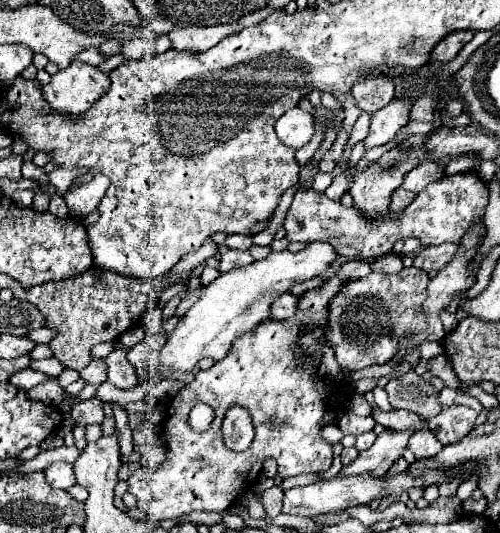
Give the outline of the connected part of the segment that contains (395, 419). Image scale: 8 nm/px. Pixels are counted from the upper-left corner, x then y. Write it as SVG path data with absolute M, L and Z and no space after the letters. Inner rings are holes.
M378 406L372 408L372 418L382 424L382 426L400 426L400 430L404 430L404 426L416 426L416 430L426 428L426 420L418 418L416 414L412 414L410 410L402 410L402 408L390 408L388 412L382 412Z

